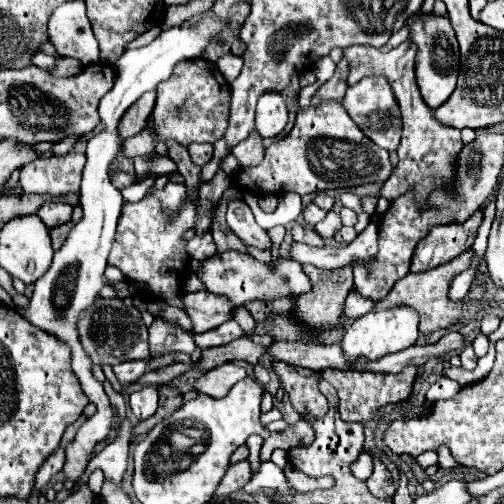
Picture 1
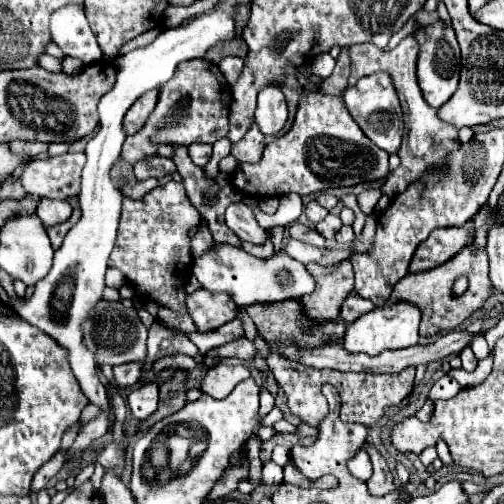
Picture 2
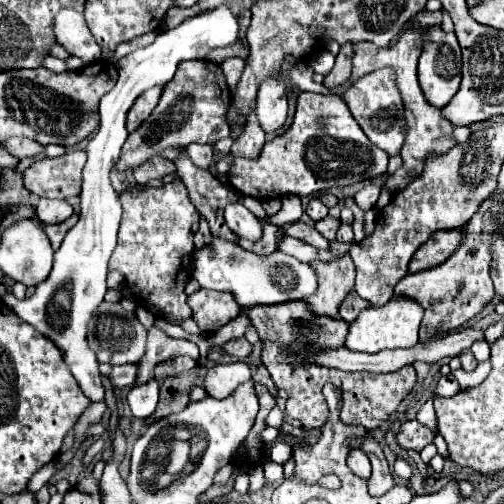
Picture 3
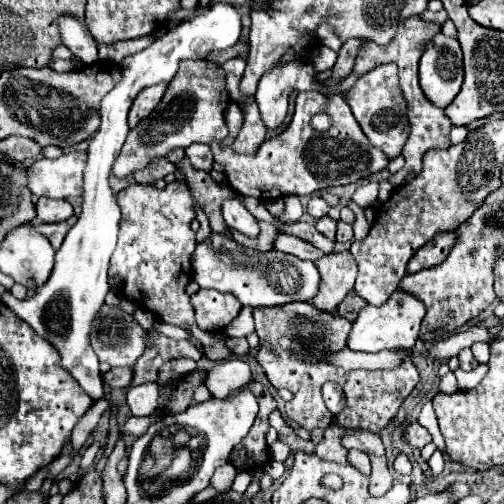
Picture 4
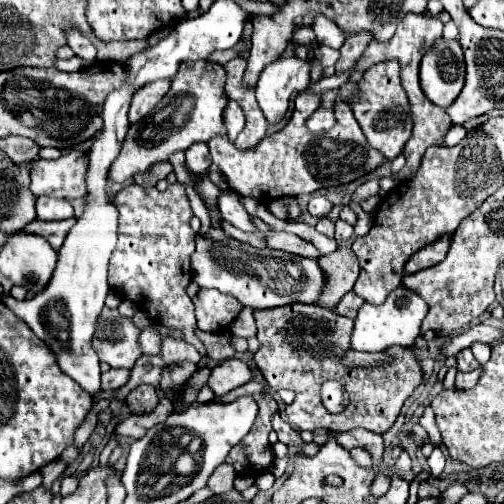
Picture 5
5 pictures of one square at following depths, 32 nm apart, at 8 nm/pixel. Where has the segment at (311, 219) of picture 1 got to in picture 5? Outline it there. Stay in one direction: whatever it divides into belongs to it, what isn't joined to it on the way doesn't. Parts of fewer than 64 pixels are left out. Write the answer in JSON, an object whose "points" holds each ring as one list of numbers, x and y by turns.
{"points":[[314,196,310,202,308,202,308,212,312,214,312,216,318,216,318,218,322,218,322,216,326,216,330,210,332,210,332,202,326,198,326,196]]}

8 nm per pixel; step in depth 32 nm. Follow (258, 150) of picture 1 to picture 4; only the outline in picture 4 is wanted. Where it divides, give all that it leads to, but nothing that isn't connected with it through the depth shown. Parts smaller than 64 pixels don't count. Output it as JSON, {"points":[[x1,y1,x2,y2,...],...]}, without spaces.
{"points":[[242,106,242,108,244,108,244,126,238,138,234,140,232,148,236,148,236,152,254,152,266,138,266,126,260,118,258,106]]}

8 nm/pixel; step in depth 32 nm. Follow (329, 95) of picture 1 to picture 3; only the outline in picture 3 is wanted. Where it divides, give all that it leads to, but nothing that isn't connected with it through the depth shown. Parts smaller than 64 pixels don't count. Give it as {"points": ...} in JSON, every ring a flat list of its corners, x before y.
{"points":[[354,42,344,44,340,48,338,56,336,56,336,64,334,64,332,72,324,80,324,86,334,88,334,86,340,86,344,80,350,78,350,72,352,72,352,56,354,56]]}

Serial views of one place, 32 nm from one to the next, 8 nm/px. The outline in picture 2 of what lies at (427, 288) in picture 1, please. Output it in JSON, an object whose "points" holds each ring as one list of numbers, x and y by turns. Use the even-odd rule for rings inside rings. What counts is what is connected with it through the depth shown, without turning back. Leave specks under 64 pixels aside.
{"points":[[476,236,454,258,444,262,442,266,436,266,432,270,418,272,418,274,406,274,394,286,394,292,386,304,394,302,394,300,408,300,408,302,416,304,422,310,422,322,420,322,422,336,432,336,442,330,454,330,456,326,464,324,464,320,470,318,476,310,480,310,484,306,484,302,490,298,492,282,488,276,488,254,486,254,486,248,476,250,474,240,476,240],[460,276,468,276,468,288,462,296,454,296,454,282]]}

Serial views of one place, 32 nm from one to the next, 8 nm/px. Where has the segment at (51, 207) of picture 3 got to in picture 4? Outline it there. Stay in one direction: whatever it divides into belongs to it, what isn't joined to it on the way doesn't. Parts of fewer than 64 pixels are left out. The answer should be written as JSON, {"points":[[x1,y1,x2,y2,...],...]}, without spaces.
{"points":[[38,198,36,212,38,212,38,220,44,220,44,222,68,220,74,214,70,202,66,202,66,200,52,200,52,198]]}

